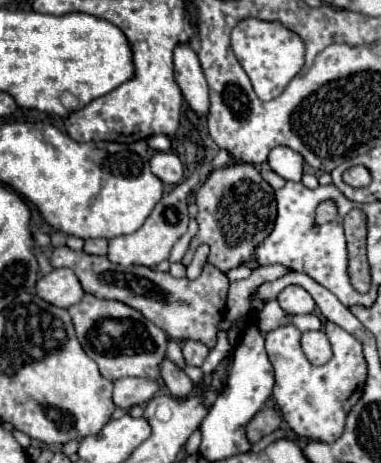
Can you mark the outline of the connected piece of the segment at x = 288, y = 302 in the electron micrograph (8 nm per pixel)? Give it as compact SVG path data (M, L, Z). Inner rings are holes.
M299 285L285 287L277 295L277 301L279 301L281 309L289 315L305 315L305 313L313 313L313 309L315 309L313 297L305 289L301 289Z

